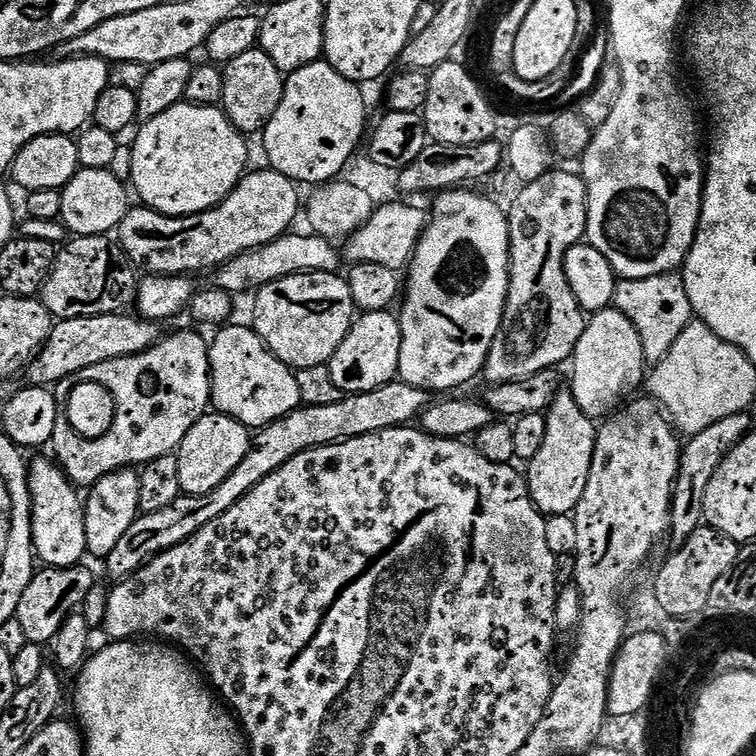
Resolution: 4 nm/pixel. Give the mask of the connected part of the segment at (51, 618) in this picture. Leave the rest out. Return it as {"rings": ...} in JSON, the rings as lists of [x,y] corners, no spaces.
{"rings":[[[84,564],[72,568],[46,566],[33,573],[31,582],[27,584],[26,591],[22,594],[15,614],[15,618],[24,629],[28,643],[46,646],[55,641],[67,617],[83,605],[90,590],[98,582],[93,572],[85,566]]]}

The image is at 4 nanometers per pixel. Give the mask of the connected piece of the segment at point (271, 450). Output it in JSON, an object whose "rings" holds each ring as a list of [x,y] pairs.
{"rings":[[[397,378],[391,384],[378,386],[378,390],[345,394],[342,402],[334,402],[334,406],[301,406],[290,414],[286,414],[281,420],[276,420],[259,429],[252,437],[252,448],[248,451],[246,458],[230,474],[230,478],[226,478],[226,482],[222,482],[222,486],[218,486],[210,494],[198,494],[197,496],[182,494],[168,508],[154,513],[143,513],[137,517],[126,534],[118,541],[118,546],[115,546],[114,550],[106,557],[108,572],[113,576],[113,581],[127,580],[142,565],[149,564],[158,554],[186,542],[186,538],[190,538],[194,534],[198,534],[198,530],[202,530],[202,526],[206,526],[206,522],[214,522],[214,518],[222,518],[222,514],[226,514],[226,510],[230,510],[230,506],[234,506],[234,502],[242,502],[242,498],[246,494],[250,494],[250,490],[254,490],[254,486],[258,486],[258,482],[262,482],[262,478],[274,474],[274,470],[278,470],[278,466],[286,466],[286,462],[290,462],[290,458],[294,458],[311,448],[340,444],[350,438],[362,438],[366,434],[374,434],[378,430],[402,428],[419,421],[424,411],[429,408],[430,398],[428,396],[430,397],[429,389],[405,384],[403,380]]]}

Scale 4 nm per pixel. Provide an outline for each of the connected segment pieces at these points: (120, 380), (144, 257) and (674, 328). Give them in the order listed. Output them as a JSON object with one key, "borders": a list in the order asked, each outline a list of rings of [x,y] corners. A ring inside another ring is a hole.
{"borders":[[[[176,332],[173,336],[167,336],[157,340],[151,348],[136,356],[114,358],[110,362],[98,362],[98,366],[90,366],[78,374],[67,376],[65,380],[55,385],[56,401],[68,400],[69,393],[76,392],[76,387],[84,383],[106,386],[106,389],[114,394],[114,402],[118,408],[118,418],[106,432],[106,438],[98,437],[93,440],[80,437],[78,431],[70,426],[67,415],[58,414],[51,447],[56,448],[55,459],[62,465],[73,484],[93,486],[111,472],[135,469],[154,459],[175,453],[180,443],[186,438],[190,426],[194,426],[194,422],[198,422],[201,416],[209,411],[212,399],[212,371],[208,361],[209,341],[203,340],[196,332]]],[[[264,166],[261,172],[249,171],[238,182],[238,186],[218,206],[205,212],[189,216],[167,216],[155,212],[153,208],[133,207],[118,229],[118,243],[125,254],[130,257],[137,269],[157,276],[188,276],[192,272],[211,273],[230,262],[243,252],[266,246],[289,231],[288,228],[302,212],[301,189],[295,180],[286,178],[286,174],[278,174],[271,166]]],[[[679,271],[658,274],[654,278],[617,279],[614,306],[634,322],[634,328],[642,338],[644,359],[652,366],[670,354],[670,346],[678,342],[682,330],[694,320],[690,294],[686,294],[686,281]]]]}

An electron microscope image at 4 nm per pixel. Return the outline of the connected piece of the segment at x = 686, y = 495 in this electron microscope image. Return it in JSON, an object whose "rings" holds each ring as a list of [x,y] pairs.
{"rings":[[[739,412],[738,414],[730,414],[730,418],[722,418],[718,422],[714,422],[714,426],[706,426],[706,430],[702,430],[698,434],[694,434],[683,445],[682,453],[680,455],[680,466],[678,468],[678,478],[676,479],[676,485],[672,491],[672,522],[670,525],[670,540],[673,540],[673,545],[679,546],[686,542],[686,538],[690,534],[694,534],[694,530],[698,530],[704,524],[704,503],[706,502],[706,490],[710,486],[710,478],[714,478],[714,470],[718,470],[718,466],[722,466],[722,458],[726,458],[726,454],[730,454],[730,450],[734,450],[734,446],[738,446],[738,442],[742,442],[742,438],[747,432],[753,431],[754,421],[749,416],[748,412]]]}

